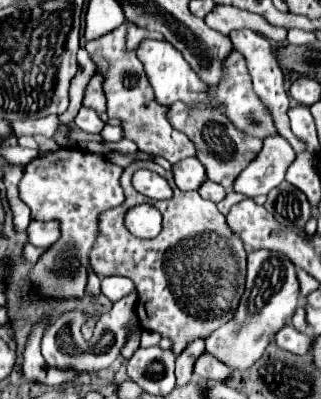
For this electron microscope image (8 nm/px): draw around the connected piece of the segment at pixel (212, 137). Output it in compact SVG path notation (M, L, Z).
M173 104L169 108L169 122L177 130L191 136L191 140L197 144L197 158L207 170L207 178L221 184L225 190L233 188L233 182L239 176L239 172L245 170L249 166L249 162L255 160L257 154L263 148L261 138L243 134L225 116L223 108L211 108L209 104L207 106L197 106L197 108L189 108L185 104Z

